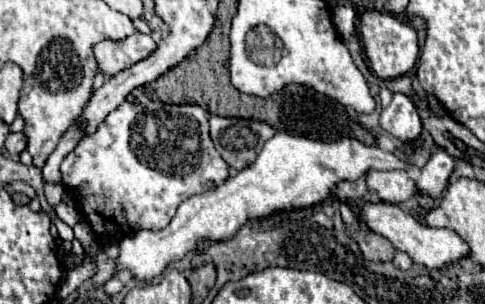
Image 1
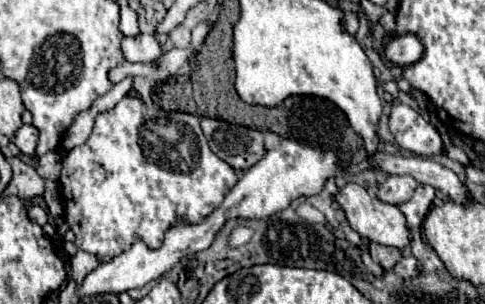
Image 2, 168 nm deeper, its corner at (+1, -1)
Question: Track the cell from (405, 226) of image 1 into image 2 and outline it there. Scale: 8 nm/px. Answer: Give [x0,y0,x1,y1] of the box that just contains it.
[335,184,411,248]

